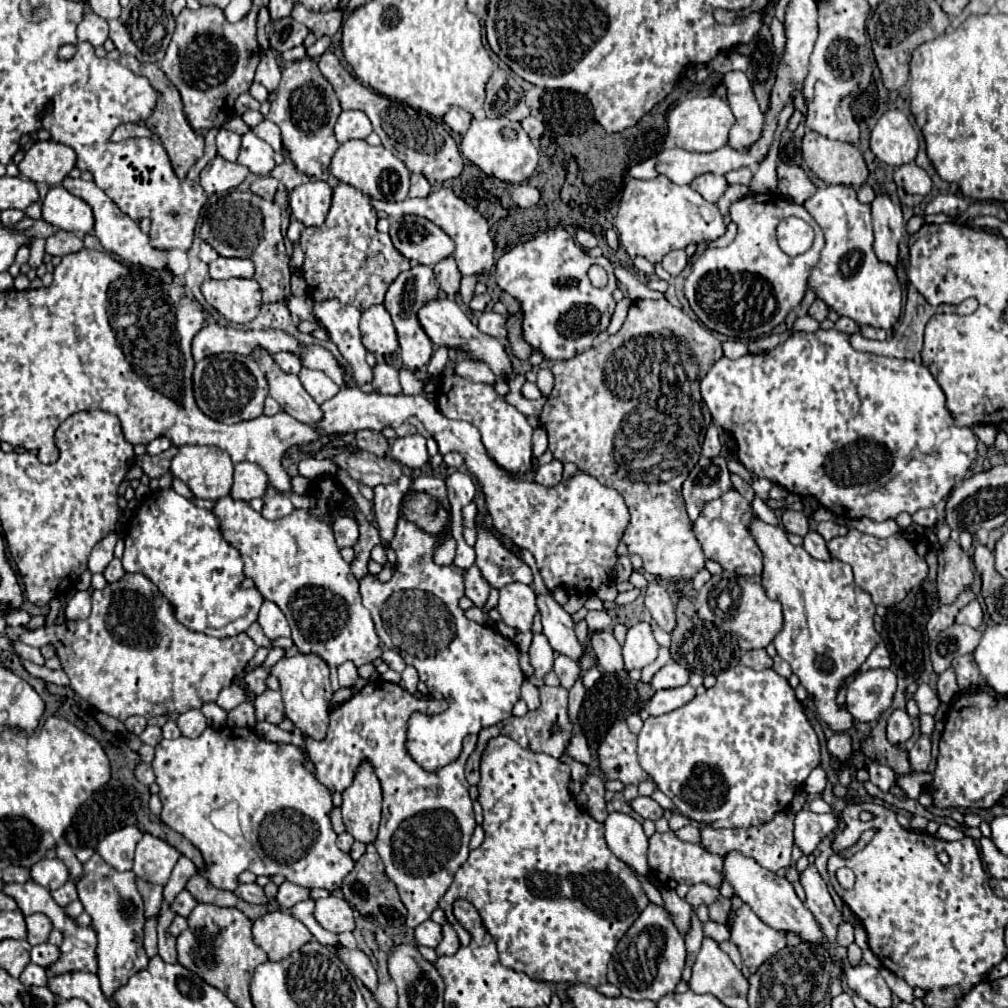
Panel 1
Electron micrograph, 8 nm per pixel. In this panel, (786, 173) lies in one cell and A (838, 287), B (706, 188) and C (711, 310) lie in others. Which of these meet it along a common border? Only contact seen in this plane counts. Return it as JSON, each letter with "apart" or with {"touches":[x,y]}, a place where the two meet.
{"A":{"touches":[809,197]},"B":"apart","C":{"touches":[788,199]}}

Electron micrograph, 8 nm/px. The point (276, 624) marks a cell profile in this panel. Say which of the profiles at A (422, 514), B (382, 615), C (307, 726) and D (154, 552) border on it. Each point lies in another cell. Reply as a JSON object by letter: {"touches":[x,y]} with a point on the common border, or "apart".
{"A":"apart","B":"apart","C":"apart","D":{"touches":[258,610]}}

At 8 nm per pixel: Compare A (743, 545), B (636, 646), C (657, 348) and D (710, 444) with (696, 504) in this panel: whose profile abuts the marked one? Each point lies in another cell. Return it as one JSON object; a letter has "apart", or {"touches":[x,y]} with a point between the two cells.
{"A":{"touches":[709,501]},"B":"apart","C":{"touches":[681,488]},"D":{"touches":[709,457]}}

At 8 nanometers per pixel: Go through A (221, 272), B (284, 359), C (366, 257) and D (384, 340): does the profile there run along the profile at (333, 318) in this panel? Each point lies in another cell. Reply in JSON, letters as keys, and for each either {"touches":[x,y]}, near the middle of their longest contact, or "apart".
{"A":"apart","B":"apart","C":{"touches":[339,300]},"D":{"touches":[360,333]}}

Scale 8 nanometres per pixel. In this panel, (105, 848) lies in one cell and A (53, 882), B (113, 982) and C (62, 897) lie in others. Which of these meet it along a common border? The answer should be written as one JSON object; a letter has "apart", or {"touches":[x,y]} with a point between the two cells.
{"A":"apart","B":{"touches":[110,865]},"C":"apart"}

